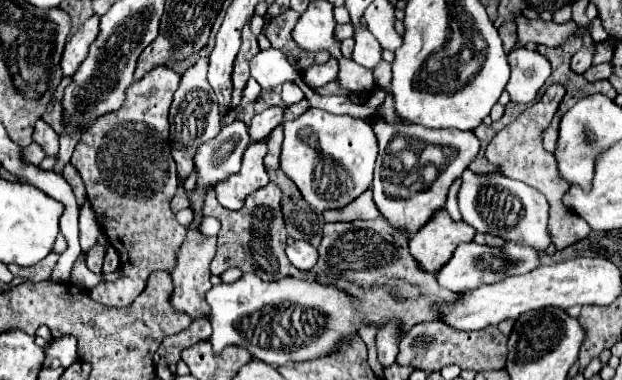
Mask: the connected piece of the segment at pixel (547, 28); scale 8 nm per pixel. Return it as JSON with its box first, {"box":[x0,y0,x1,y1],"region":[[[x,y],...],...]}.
{"box":[516,16,580,46],"region":[[[518,16],[516,20],[518,26],[518,42],[516,46],[526,46],[528,42],[536,44],[546,44],[546,46],[558,46],[562,40],[566,40],[570,34],[580,34],[574,22],[566,24],[554,24],[554,22],[544,22],[544,20],[530,20],[526,16]]]}

